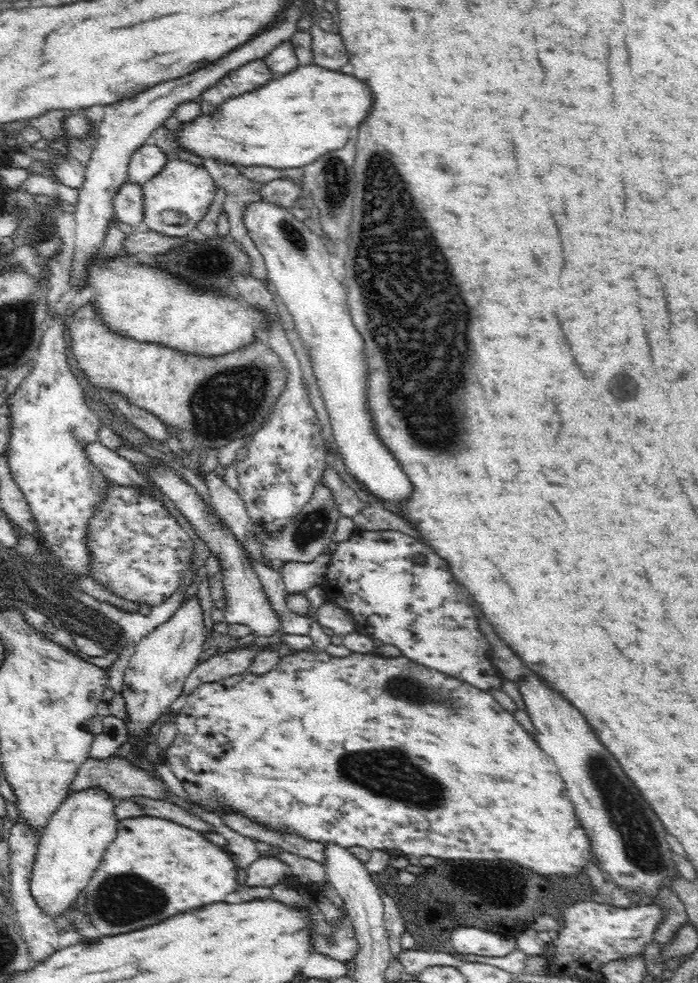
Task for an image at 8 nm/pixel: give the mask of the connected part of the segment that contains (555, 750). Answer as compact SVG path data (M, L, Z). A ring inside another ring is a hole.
M532 672L518 680L517 684L536 728L538 746L558 767L566 794L576 806L576 814L592 840L592 850L598 854L602 870L610 872L610 878L618 882L616 886L640 894L646 892L652 898L658 888L664 886L664 878L670 876L672 880L677 877L662 822L648 808L646 800L622 768L616 770L618 762L610 756L610 752L606 752L598 736L590 732L590 724L582 720L582 714L574 712L572 704L566 704L558 692L550 692L550 688L546 688L546 684L542 684L542 680L538 680ZM602 834L618 842L602 842Z

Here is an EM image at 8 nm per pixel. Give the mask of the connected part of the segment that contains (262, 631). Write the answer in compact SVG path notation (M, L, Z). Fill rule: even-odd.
M156 465L145 468L148 479L156 488L160 490L170 504L174 504L182 514L192 524L196 534L207 544L214 556L220 561L222 566L222 583L224 587L226 606L222 613L226 616L226 621L230 624L246 625L251 632L258 637L278 636L278 632L283 632L281 617L272 609L266 592L262 587L260 578L249 561L246 549L240 545L230 527L224 523L222 518L216 517L200 493L194 489L185 479L176 472L174 467L166 465Z

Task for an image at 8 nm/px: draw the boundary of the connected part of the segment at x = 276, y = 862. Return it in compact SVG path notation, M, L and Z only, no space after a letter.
M260 857L257 861L254 861L248 868L244 870L240 870L240 884L238 884L238 890L234 892L236 894L238 891L245 886L274 886L274 884L282 884L282 882L286 882L288 878L292 876L292 869L286 864L282 862L282 860L276 857Z

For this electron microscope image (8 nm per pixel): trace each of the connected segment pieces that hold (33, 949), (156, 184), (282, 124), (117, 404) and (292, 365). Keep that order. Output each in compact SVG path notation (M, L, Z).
M21 816L18 821L18 824L12 824L6 841L10 845L8 848L10 849L10 854L8 854L10 857L10 878L8 880L10 902L14 908L14 917L20 936L28 945L31 959L46 960L46 956L50 956L52 950L62 948L58 938L60 938L60 932L66 927L59 918L50 918L48 913L44 913L30 891L30 874L32 874L32 866L36 862L38 833L34 831L33 826L28 826Z
M169 158L166 166L152 180L142 184L143 222L151 230L167 236L189 235L196 232L196 224L208 212L216 191L216 181L204 165L194 165L186 160Z
M316 64L300 65L296 70L292 70L292 72L288 72L286 75L279 74L274 81L267 82L265 86L258 88L256 91L225 100L221 105L220 112L218 112L218 116L222 120L216 120L216 118L210 118L210 116L200 116L200 114L196 118L186 120L184 130L178 132L178 143L180 150L184 152L190 152L205 159L212 158L220 162L237 165L240 168L246 166L270 166L270 168L280 169L303 168L304 166L308 166L308 164L312 164L314 160L318 160L324 154L342 149L351 140L351 137L354 136L354 132L358 130L358 124L362 124L362 118L366 116L366 112L370 112L370 92L366 92L366 84L362 84L360 80L354 80L354 76L328 70Z
M112 395L111 402L114 408L130 420L130 424L133 424L136 430L146 433L148 438L162 440L169 435L167 424L155 414L134 406L128 399L122 399L122 395Z
M234 274L232 288L240 294L246 304L258 304L258 308L266 308L270 316L274 316L274 328L266 334L266 344L274 348L274 352L284 360L290 378L286 390L280 400L276 400L270 410L270 418L247 439L247 455L242 461L235 461L238 472L239 487L237 492L242 497L248 516L253 524L264 526L265 532L282 530L294 516L300 514L304 504L312 498L314 486L318 478L322 478L326 465L326 447L322 439L322 427L310 400L304 384L302 370L296 358L296 352L290 348L290 340L284 334L284 324L274 302L274 296L266 289L266 285L252 274Z

